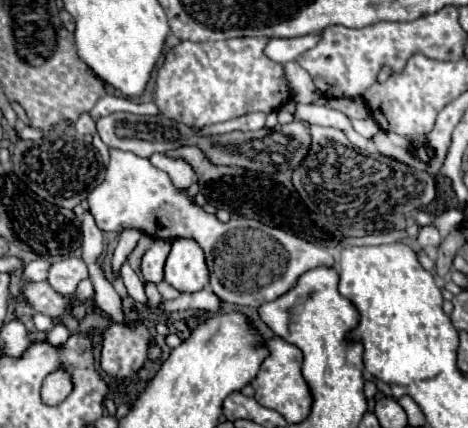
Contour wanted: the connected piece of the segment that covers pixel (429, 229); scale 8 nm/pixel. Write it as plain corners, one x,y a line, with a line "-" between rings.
421,226
419,228
419,236
417,236
417,242
421,248
427,248
427,246
433,246
437,248
441,244
441,236
439,236
439,230
435,226

